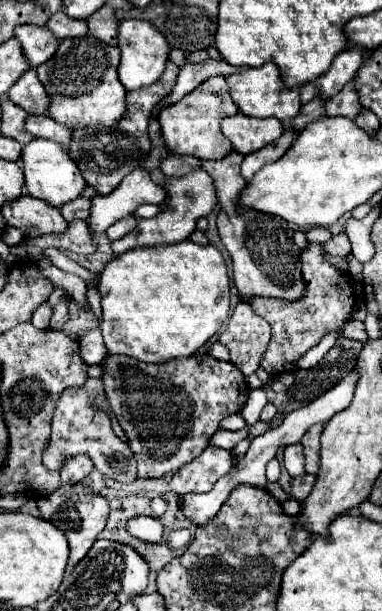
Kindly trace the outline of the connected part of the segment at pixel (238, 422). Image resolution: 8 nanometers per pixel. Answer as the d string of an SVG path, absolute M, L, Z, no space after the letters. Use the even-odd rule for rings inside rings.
M235 413L233 417L225 417L225 421L221 421L221 429L229 429L229 431L239 431L245 425L247 423L245 423L245 419L239 413Z

